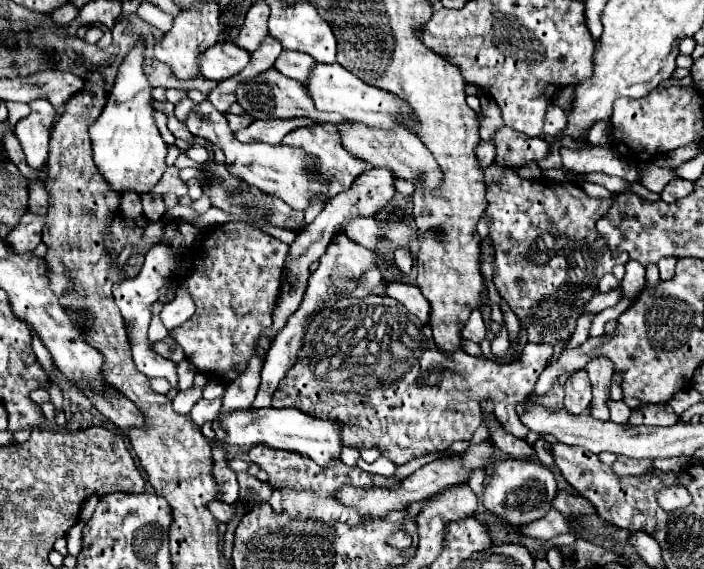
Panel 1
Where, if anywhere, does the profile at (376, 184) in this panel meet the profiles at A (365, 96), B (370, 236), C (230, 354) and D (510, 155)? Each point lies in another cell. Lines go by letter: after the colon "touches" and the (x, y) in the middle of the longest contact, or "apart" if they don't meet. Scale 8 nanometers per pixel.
A: apart
B: touches (355, 219)
C: touches (281, 290)
D: apart

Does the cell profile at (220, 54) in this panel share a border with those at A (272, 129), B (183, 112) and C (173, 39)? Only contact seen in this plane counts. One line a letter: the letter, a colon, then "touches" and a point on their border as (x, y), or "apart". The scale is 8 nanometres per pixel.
A: apart
B: apart
C: touches (202, 55)

